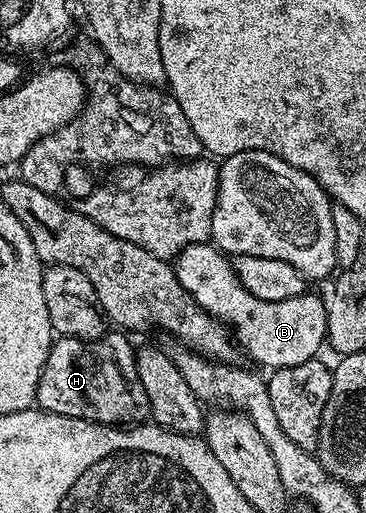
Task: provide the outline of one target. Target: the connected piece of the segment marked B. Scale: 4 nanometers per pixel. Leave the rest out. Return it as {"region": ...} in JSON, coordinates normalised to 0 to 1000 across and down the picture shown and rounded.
{"region":[[[574,470],[541,472],[538,476],[516,476],[495,493],[473,505],[473,520],[484,546],[495,554],[495,561],[505,561],[516,569],[516,577],[533,591],[541,593],[560,608],[571,608],[585,620],[598,622],[623,643],[631,645],[639,665],[658,676],[661,688],[675,690],[697,706],[710,706],[713,712],[730,713],[732,723],[765,721],[768,717],[801,717],[801,710],[833,710],[833,702],[863,696],[874,686],[872,680],[885,680],[888,661],[893,657],[893,593],[880,579],[850,573],[852,569],[831,569],[822,577],[801,577],[795,585],[702,585],[702,577],[691,577],[691,569],[680,569],[680,561],[669,561],[658,554],[658,546],[648,538],[634,505],[612,495],[596,480]]]}

